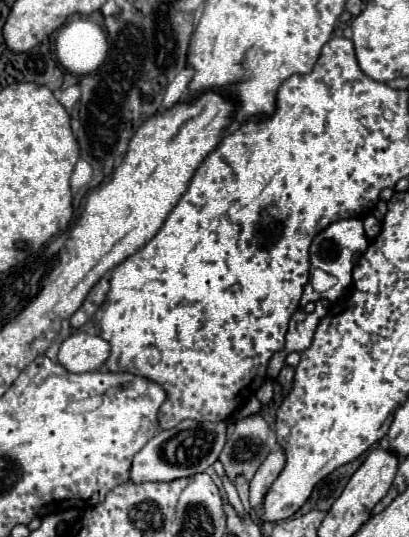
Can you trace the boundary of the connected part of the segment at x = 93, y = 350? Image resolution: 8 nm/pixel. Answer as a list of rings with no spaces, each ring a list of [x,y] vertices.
[[[74,333],[68,337],[58,353],[58,363],[72,373],[86,373],[100,369],[110,357],[110,343],[100,335]]]

